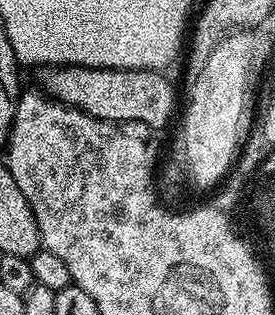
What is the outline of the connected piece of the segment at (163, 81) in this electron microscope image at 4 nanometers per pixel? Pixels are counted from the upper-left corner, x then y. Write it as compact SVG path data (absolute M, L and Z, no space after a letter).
M70 67L63 72L64 75L64 87L68 90L68 96L66 96L66 102L70 107L76 107L79 111L84 111L88 115L93 115L99 119L105 119L111 123L144 123L147 127L153 129L159 129L164 127L172 119L172 114L177 114L178 103L176 107L176 91L172 88L172 83L167 79L167 74L160 71L131 71L130 69L106 69L105 67Z

